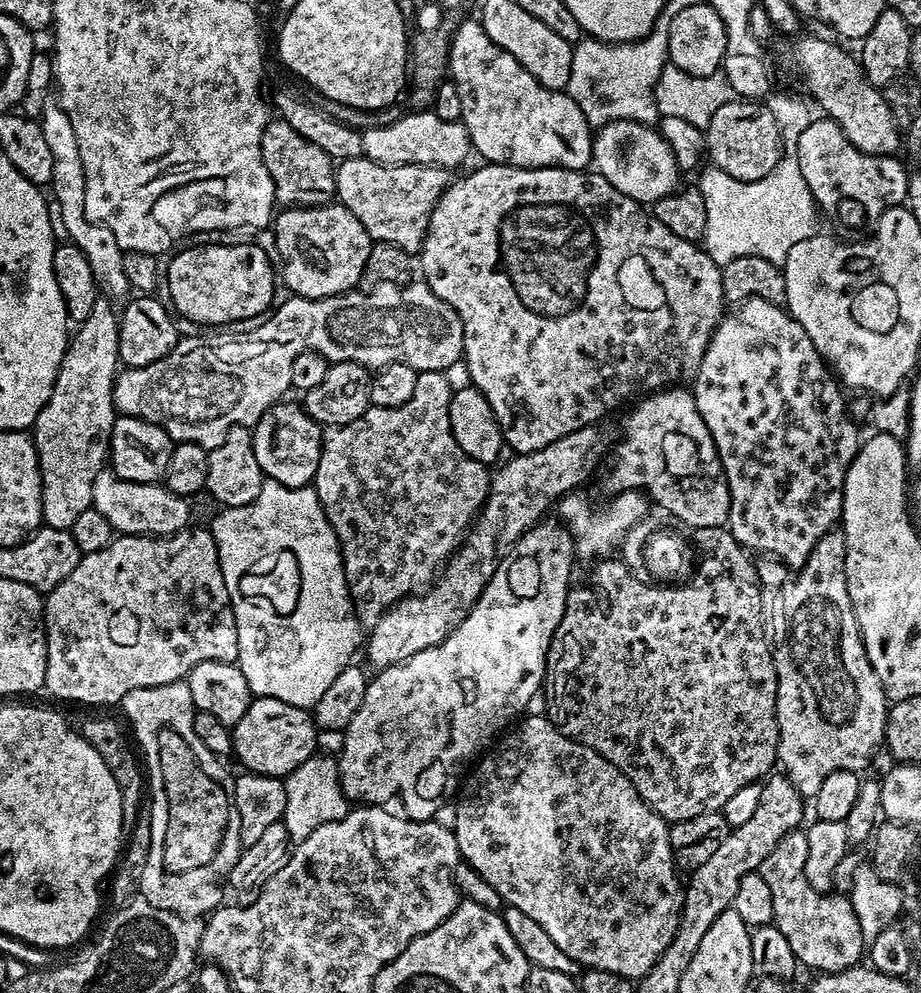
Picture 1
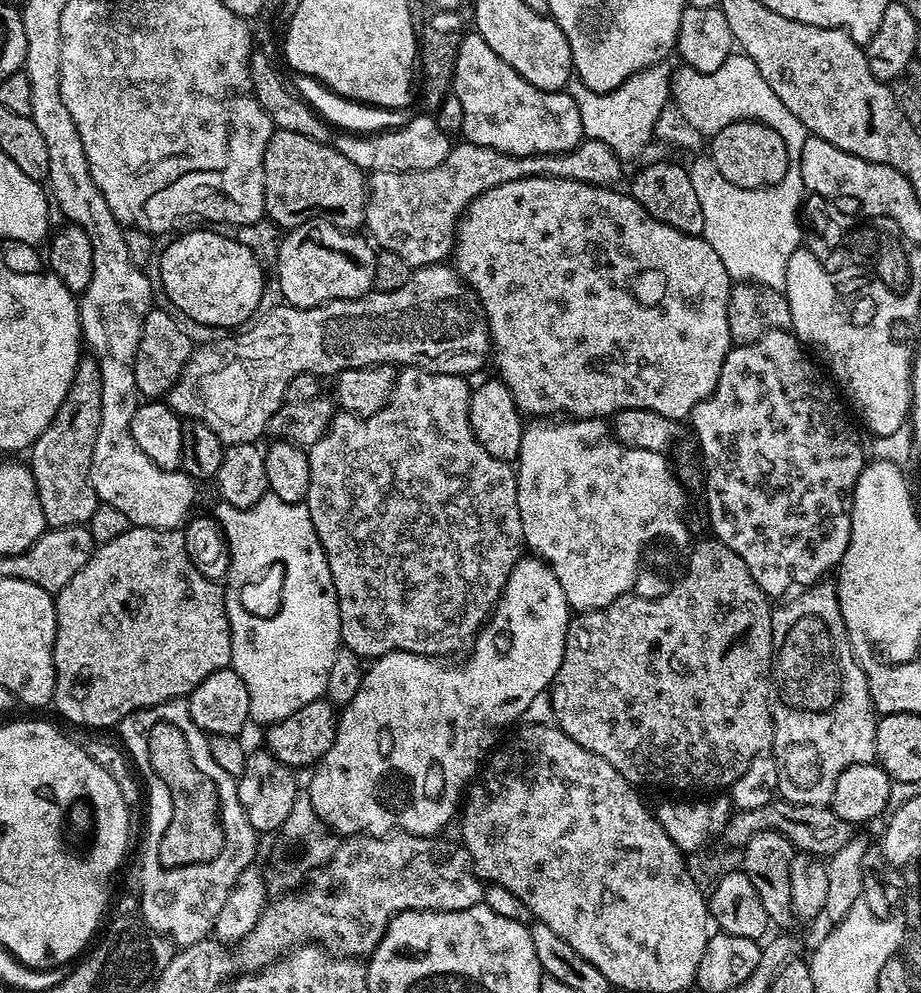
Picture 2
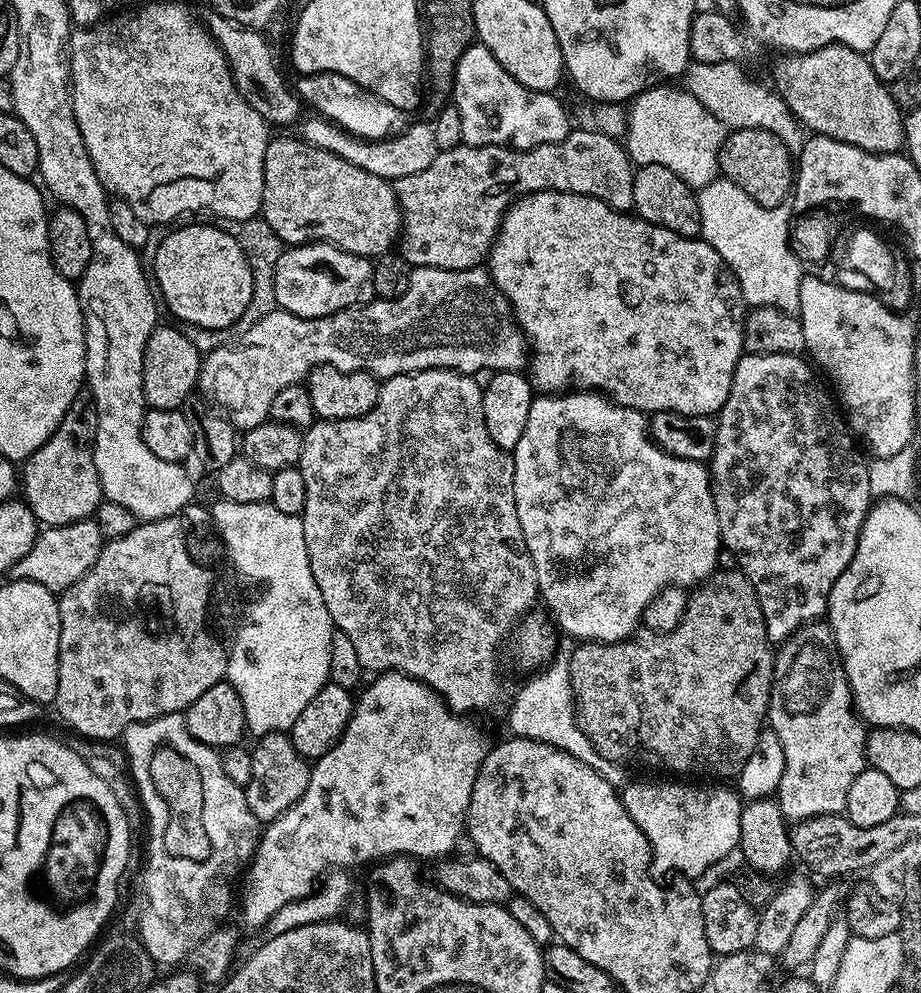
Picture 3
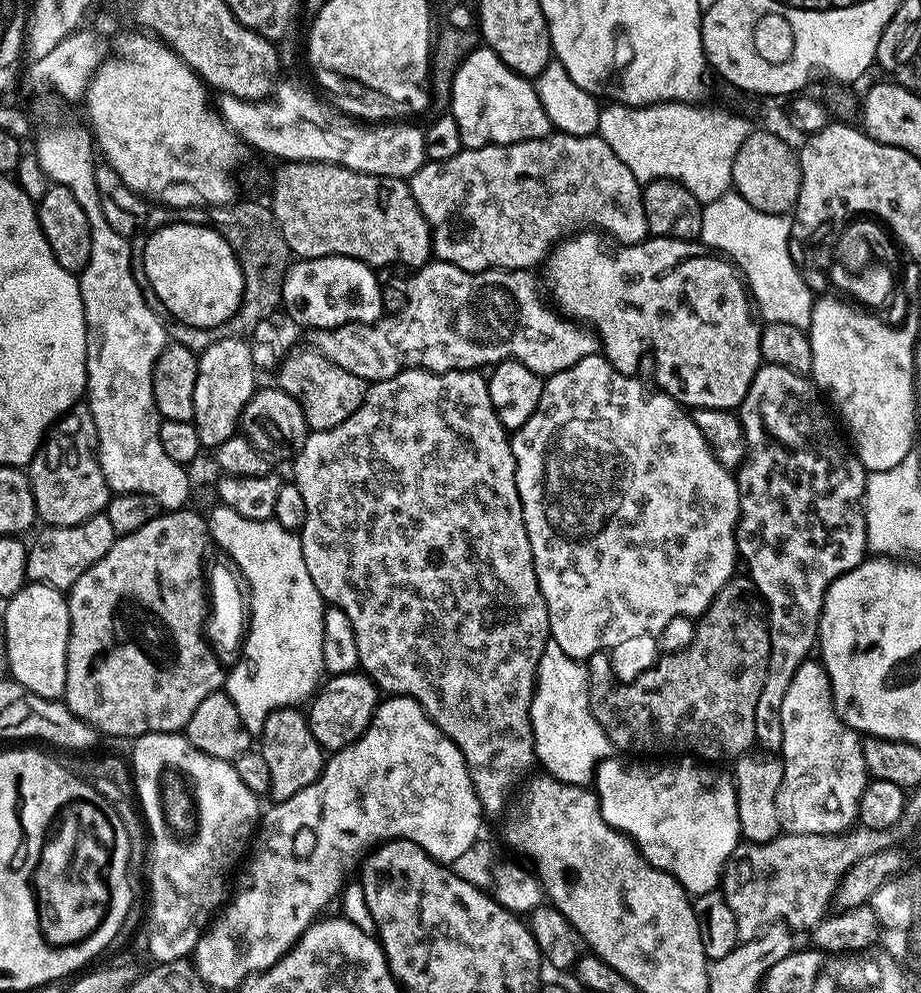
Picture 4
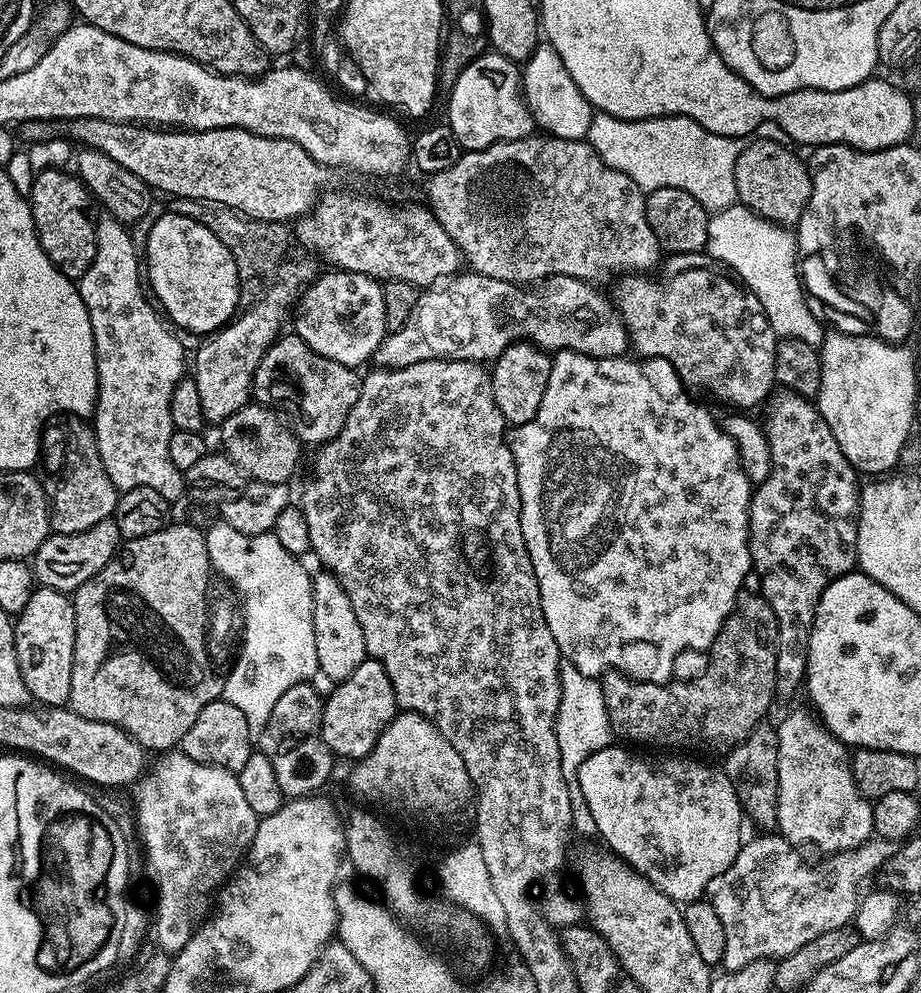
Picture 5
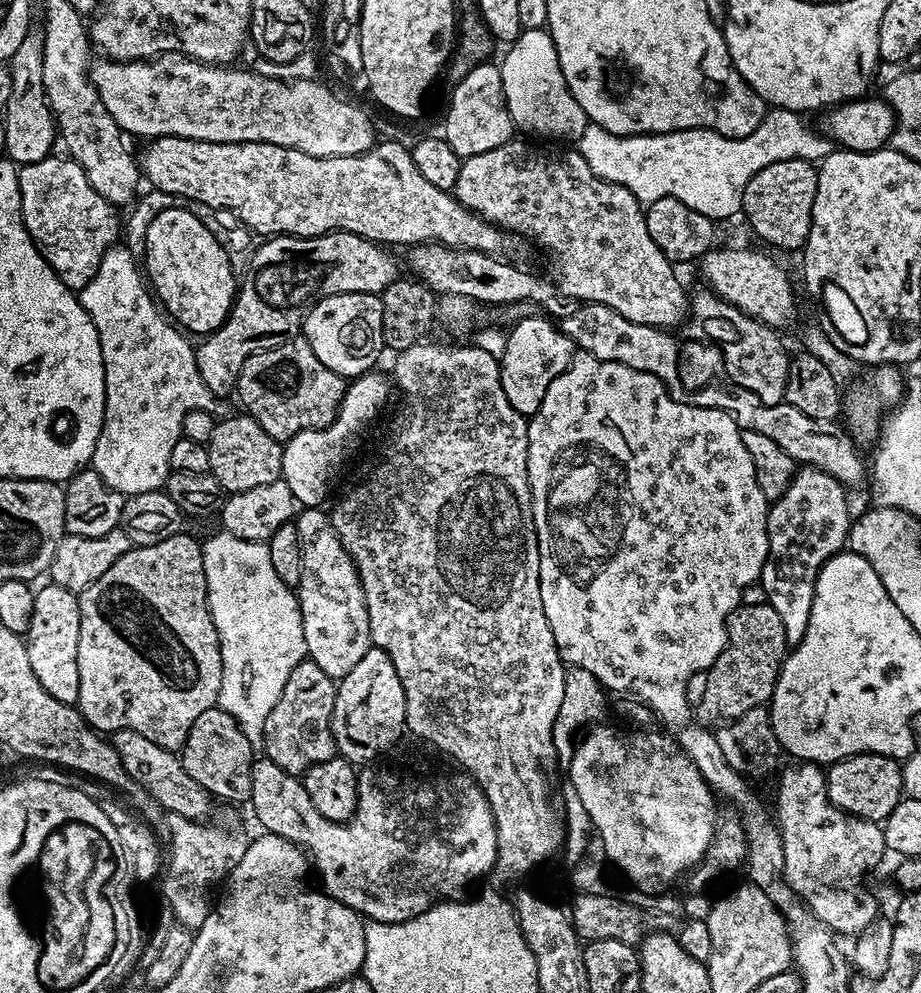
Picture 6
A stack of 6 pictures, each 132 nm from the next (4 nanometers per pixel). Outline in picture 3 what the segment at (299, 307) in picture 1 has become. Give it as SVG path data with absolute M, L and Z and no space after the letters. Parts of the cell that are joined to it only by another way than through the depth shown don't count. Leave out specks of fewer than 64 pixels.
M483 267L466 270L412 268L408 289L399 298L376 298L373 301L373 304L364 302L322 318L298 318L283 310L266 314L262 322L250 326L250 330L235 337L233 343L224 344L203 357L199 391L215 407L227 410L233 428L247 430L269 419L274 394L278 394L278 390L301 383L313 368L321 368L323 364L344 372L371 372L377 378L400 376L403 372L424 372L427 368L450 368L453 372L475 374L483 368L514 372L525 367L526 341L516 325L512 305Z

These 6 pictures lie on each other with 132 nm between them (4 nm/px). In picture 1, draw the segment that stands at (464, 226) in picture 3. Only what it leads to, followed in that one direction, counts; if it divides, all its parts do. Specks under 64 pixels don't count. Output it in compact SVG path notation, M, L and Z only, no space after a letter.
M362 155L336 164L335 199L346 210L350 210L350 214L354 214L358 222L362 222L371 240L381 244L393 244L416 254L424 245L424 235L430 226L430 214L449 183L450 172L447 168L439 168L433 164L379 164Z

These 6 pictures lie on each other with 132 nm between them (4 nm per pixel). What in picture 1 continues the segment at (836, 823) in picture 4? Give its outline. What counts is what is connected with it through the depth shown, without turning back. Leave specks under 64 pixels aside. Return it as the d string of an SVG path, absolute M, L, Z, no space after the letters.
M843 531L827 532L797 572L778 560L761 561L756 564L756 573L764 593L772 665L776 668L776 721L780 727L776 758L783 775L794 782L801 796L812 798L818 786L826 782L826 774L834 774L834 770L863 773L872 755L884 744L890 701L882 690L882 682L878 682L878 674L874 674L850 602Z

